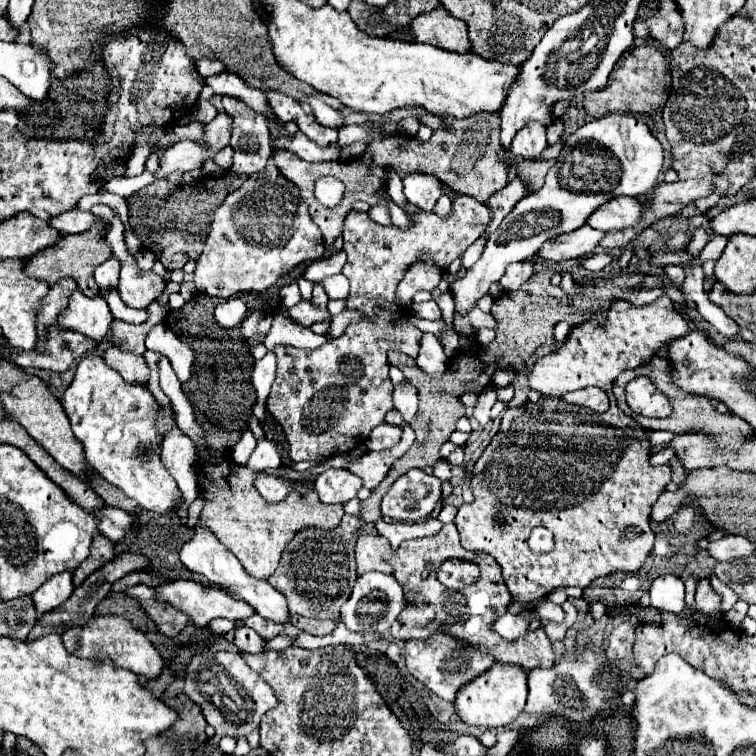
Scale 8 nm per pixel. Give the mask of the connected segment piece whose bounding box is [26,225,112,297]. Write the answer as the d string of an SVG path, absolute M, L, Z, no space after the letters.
M92 225L88 231L78 233L78 235L70 235L64 241L60 241L58 245L54 245L54 249L46 249L46 253L38 253L30 259L30 263L26 265L26 273L36 277L36 279L44 279L50 285L56 283L62 277L72 277L76 279L80 291L88 297L94 297L100 293L100 289L94 283L94 269L98 263L104 263L106 259L112 257L112 249L106 241L106 231L102 231L102 225Z

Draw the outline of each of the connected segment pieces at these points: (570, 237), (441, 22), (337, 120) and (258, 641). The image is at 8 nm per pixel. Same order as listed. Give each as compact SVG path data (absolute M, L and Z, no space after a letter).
M582 225L582 229L562 233L550 241L544 241L542 249L538 249L538 257L546 261L564 261L564 259L578 259L586 253L592 253L598 247L598 241L602 239L602 231L596 231L588 225Z
M444 7L414 17L414 21L410 23L410 31L418 43L430 43L454 53L470 51L466 23L452 17Z
M308 97L308 101L310 101L310 107L312 107L316 119L322 125L334 127L334 129L340 129L344 125L344 115L338 113L338 111L334 111L332 107L328 107L324 101L320 101L318 97Z
M238 627L234 631L234 645L240 653L258 653L264 647L264 639L254 629Z

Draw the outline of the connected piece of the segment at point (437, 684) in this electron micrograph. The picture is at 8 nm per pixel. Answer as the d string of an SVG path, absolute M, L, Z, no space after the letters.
M436 633L428 641L406 641L404 655L412 677L424 683L432 693L436 693L446 701L454 701L456 691L464 683L472 681L474 677L482 675L490 665L494 665L494 659L490 655L480 653L470 645L464 645L462 641L456 641L454 637L448 637L444 633Z

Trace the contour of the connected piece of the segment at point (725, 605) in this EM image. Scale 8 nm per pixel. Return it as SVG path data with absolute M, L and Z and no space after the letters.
M710 577L710 585L712 585L712 589L722 597L722 613L730 611L732 605L738 601L738 595L736 595L728 585L724 585L722 581L718 581L716 577Z

